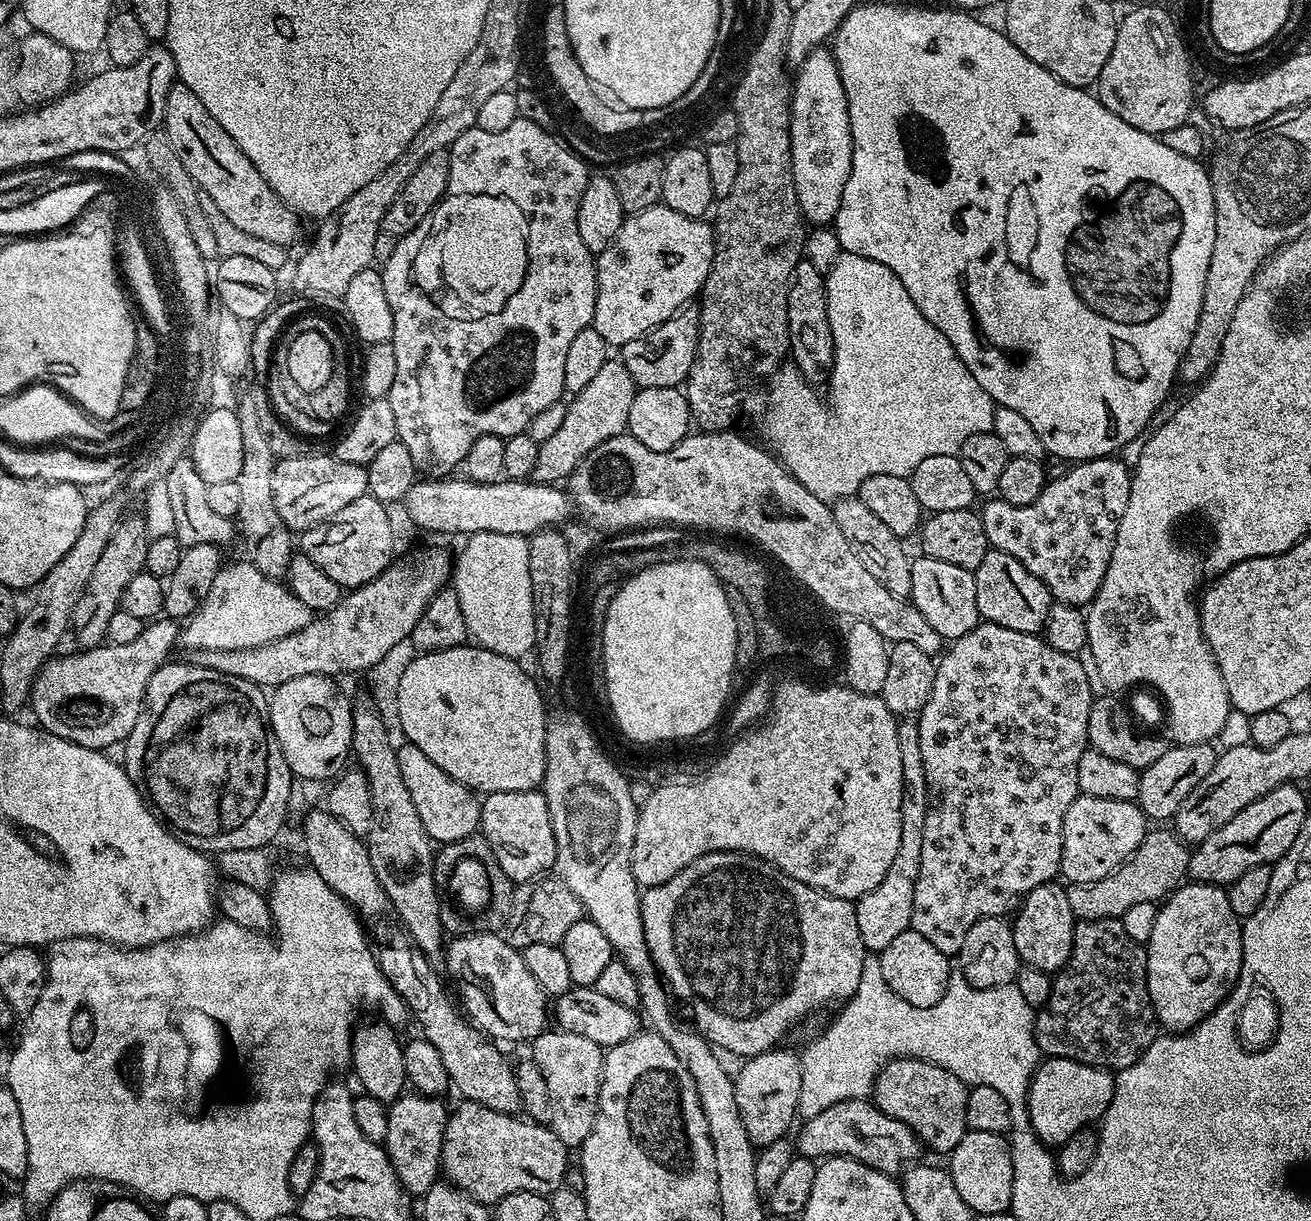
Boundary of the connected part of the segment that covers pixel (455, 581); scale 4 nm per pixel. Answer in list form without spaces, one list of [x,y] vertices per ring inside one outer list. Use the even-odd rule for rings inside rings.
[[[473,532],[465,540],[468,541],[465,542],[460,557],[455,557],[450,584],[456,589],[458,602],[462,605],[462,618],[466,618],[469,637],[479,647],[494,654],[520,657],[528,652],[529,655],[530,650],[536,647],[529,537]],[[520,628],[525,628],[525,645],[519,644]]]

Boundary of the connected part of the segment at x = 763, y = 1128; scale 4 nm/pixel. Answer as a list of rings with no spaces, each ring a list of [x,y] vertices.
[[[777,1046],[768,1052],[757,1056],[747,1057],[740,1068],[740,1073],[735,1073],[734,1083],[736,1086],[736,1109],[742,1114],[742,1126],[746,1126],[746,1134],[750,1142],[757,1146],[763,1146],[781,1139],[784,1132],[792,1124],[792,1119],[797,1119],[798,1096],[802,1094],[802,1066],[799,1055],[785,1046]]]

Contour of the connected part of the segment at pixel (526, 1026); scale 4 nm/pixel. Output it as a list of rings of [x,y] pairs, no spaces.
[[[476,930],[473,936],[460,934],[456,940],[447,945],[447,975],[452,975],[456,983],[455,995],[460,995],[459,1003],[466,1013],[467,1019],[471,1020],[485,1036],[493,1041],[509,1040],[512,1044],[530,1042],[539,1032],[545,1031],[550,1024],[550,1000],[545,996],[542,986],[534,982],[534,974],[526,970],[526,962],[523,955],[517,949],[508,945],[503,935]]]

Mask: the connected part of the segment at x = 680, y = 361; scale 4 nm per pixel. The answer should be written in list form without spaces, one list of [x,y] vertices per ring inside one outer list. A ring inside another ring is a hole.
[[[681,311],[665,324],[652,329],[647,336],[626,342],[619,349],[618,359],[630,370],[637,389],[642,388],[680,388],[690,374],[696,361],[700,342],[700,318],[695,311]]]

